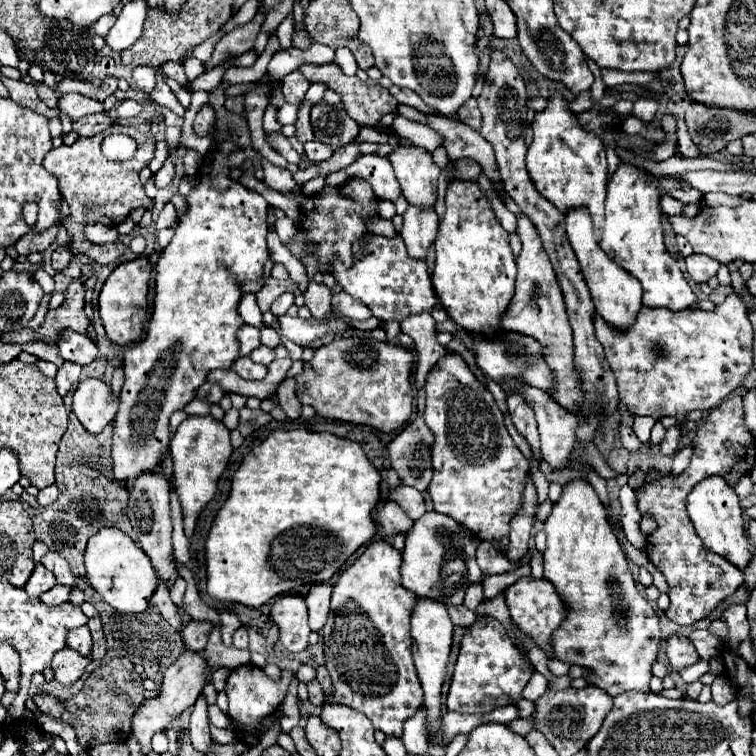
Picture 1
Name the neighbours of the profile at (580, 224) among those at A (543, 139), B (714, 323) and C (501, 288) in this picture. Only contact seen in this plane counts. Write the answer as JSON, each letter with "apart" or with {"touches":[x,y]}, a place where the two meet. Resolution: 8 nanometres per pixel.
{"A":{"touches":[587,213]},"B":{"touches":[618,329]},"C":"apart"}

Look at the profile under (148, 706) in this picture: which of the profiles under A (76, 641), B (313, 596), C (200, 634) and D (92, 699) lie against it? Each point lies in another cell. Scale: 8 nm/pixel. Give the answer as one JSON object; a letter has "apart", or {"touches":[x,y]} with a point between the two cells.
{"A":"apart","B":"apart","C":{"touches":[192,650]},"D":{"touches":[134,715]}}

